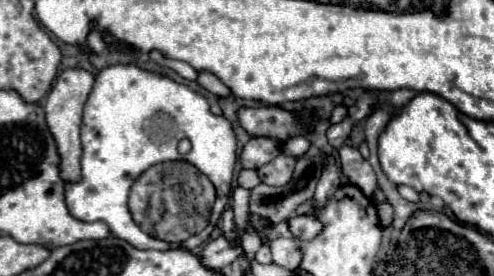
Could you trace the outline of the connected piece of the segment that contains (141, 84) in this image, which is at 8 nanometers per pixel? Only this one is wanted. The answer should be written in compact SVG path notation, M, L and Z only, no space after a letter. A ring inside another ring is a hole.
M133 63L107 67L97 75L93 91L85 103L81 145L81 179L67 181L65 185L67 209L75 219L103 221L109 225L111 235L125 239L139 249L159 247L161 241L145 235L131 219L127 209L129 189L133 181L151 165L183 159L193 163L207 177L213 177L217 189L211 223L201 233L203 241L209 239L229 201L233 167L237 161L237 139L231 123L225 117L213 115L201 93L173 81L167 75L141 69ZM185 137L191 139L193 147L187 155L181 155L177 145Z

